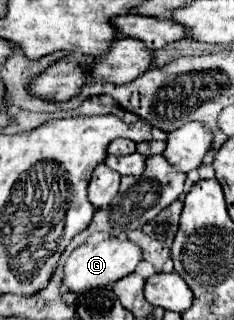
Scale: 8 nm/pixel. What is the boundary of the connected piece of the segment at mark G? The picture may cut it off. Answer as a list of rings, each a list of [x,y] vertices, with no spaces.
[[[110,236],[96,244],[82,244],[68,256],[68,260],[64,264],[64,286],[70,292],[80,294],[90,288],[114,284],[116,280],[132,274],[140,260],[142,260],[142,248],[132,240],[120,240],[120,238]]]

